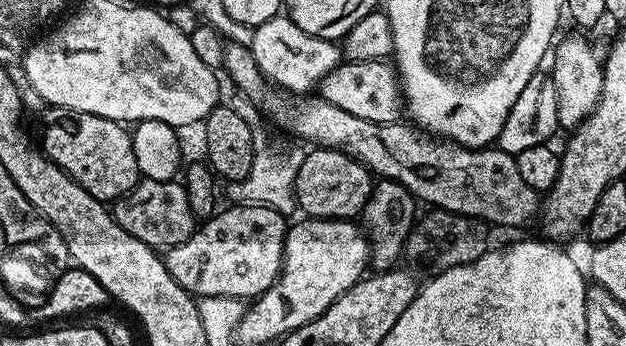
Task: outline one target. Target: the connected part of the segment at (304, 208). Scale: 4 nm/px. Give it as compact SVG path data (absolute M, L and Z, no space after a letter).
M312 147L304 153L296 176L296 204L308 219L347 221L361 216L372 194L373 174L340 149Z

